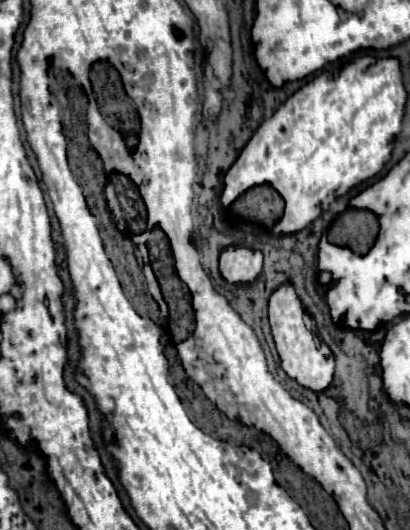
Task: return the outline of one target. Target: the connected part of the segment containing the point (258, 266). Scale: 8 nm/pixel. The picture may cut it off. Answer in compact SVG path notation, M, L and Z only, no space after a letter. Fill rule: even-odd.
M226 246L220 252L220 274L228 282L252 282L262 270L262 252L246 246Z

